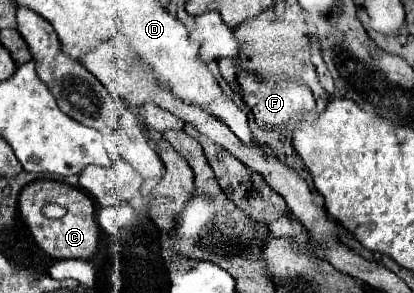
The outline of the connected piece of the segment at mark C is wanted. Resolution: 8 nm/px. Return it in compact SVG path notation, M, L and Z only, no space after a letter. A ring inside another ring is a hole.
M36 180L20 192L18 212L38 246L52 258L92 258L98 248L98 224L96 208L86 192L80 188L56 182L56 180ZM48 204L58 204L66 208L64 218L46 218L42 208Z

